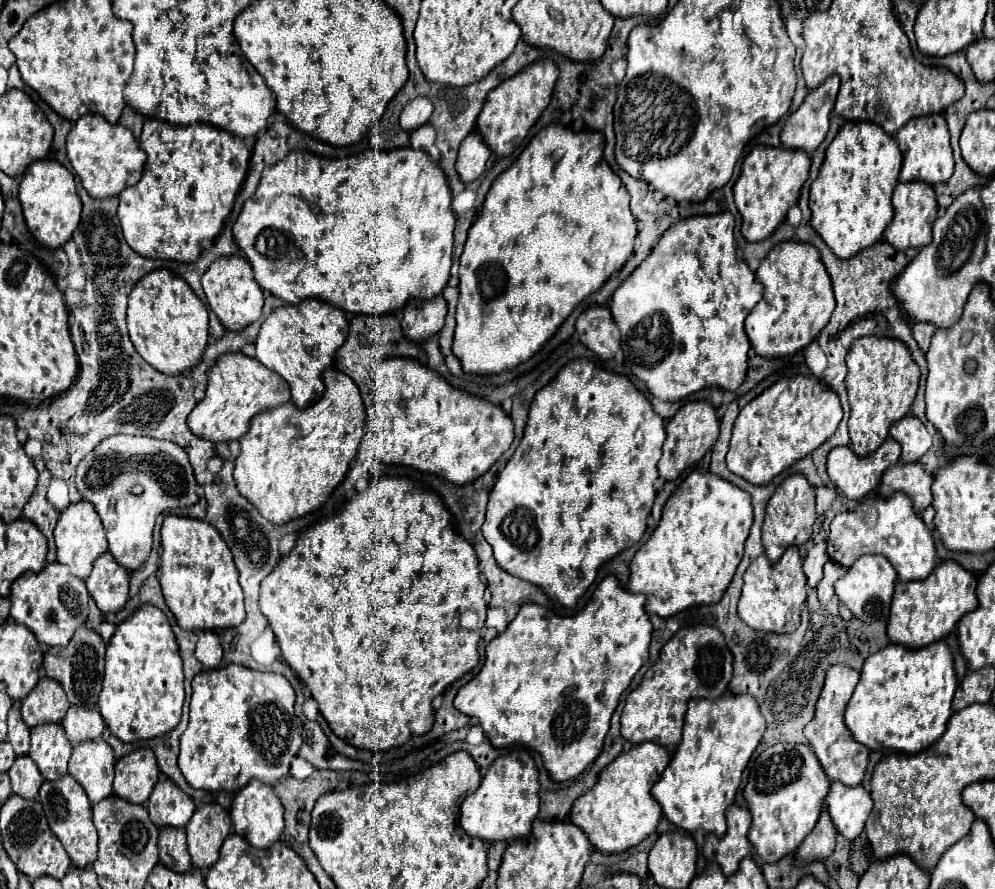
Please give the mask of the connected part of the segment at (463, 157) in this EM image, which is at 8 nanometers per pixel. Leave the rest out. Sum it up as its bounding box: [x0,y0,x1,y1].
[457,132,489,184]

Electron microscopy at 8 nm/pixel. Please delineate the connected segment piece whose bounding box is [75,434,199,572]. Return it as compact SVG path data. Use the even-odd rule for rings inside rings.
M119 434L103 440L79 462L75 486L81 498L91 502L103 520L109 552L129 572L137 570L149 558L155 518L169 508L187 508L199 500L187 454L173 442L145 436ZM133 484L141 484L145 494L131 494L129 488Z

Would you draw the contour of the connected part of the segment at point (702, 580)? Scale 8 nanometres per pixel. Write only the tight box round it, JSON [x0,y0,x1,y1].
[629,472,753,618]

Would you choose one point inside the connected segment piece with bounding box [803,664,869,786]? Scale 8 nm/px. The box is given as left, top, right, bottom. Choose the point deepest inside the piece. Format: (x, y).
(843, 759)

